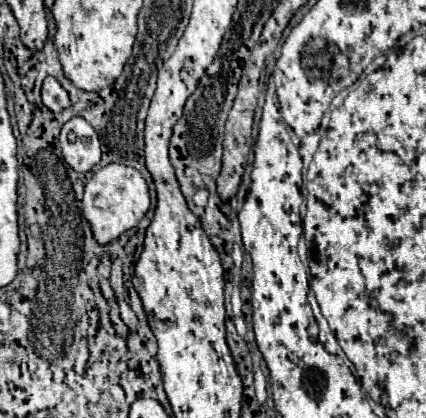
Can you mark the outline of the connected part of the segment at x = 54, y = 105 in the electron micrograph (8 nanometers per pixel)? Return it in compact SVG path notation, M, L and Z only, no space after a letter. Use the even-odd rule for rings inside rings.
M48 76L42 86L42 102L52 112L62 112L64 108L70 106L70 96L54 76Z

